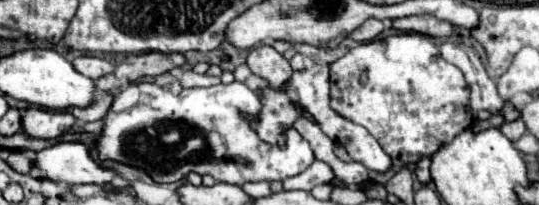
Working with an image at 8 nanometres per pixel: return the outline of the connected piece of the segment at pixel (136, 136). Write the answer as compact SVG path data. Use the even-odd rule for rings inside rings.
M233 81L231 85L215 85L205 89L183 89L181 95L173 95L169 89L157 83L133 83L113 97L113 103L103 119L103 129L95 143L101 161L117 161L149 173L155 183L175 183L185 179L191 171L211 175L215 181L229 185L245 185L249 181L275 181L303 173L313 161L309 143L289 127L285 131L285 147L261 141L257 131L251 129L249 117L257 119L263 103L245 83Z

